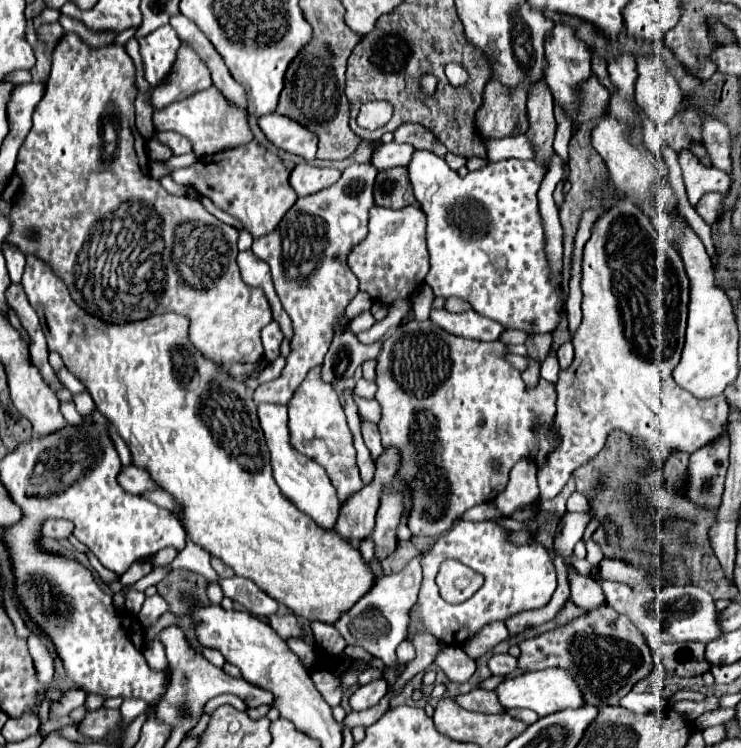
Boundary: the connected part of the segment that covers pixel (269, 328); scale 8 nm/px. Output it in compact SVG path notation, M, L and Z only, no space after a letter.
M272 321L261 331L261 340L264 347L264 357L272 362L280 356L280 345L284 335L276 321Z

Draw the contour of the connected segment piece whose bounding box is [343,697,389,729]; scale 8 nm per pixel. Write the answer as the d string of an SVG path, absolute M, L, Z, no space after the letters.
M389 697L381 699L375 707L371 709L365 709L365 711L353 711L345 717L343 721L343 727L349 727L349 729L355 729L355 727L369 727L373 725L385 711L389 709Z

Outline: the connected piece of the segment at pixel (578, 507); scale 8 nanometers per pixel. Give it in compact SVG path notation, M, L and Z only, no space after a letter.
M575 491L567 500L567 512L588 512L591 509L587 499L578 491Z

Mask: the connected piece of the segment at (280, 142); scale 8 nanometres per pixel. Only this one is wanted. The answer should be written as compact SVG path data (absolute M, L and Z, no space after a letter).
M271 113L259 119L259 127L265 133L265 137L279 149L299 155L307 161L315 159L317 151L317 137L301 127L297 121L291 121L283 115Z

